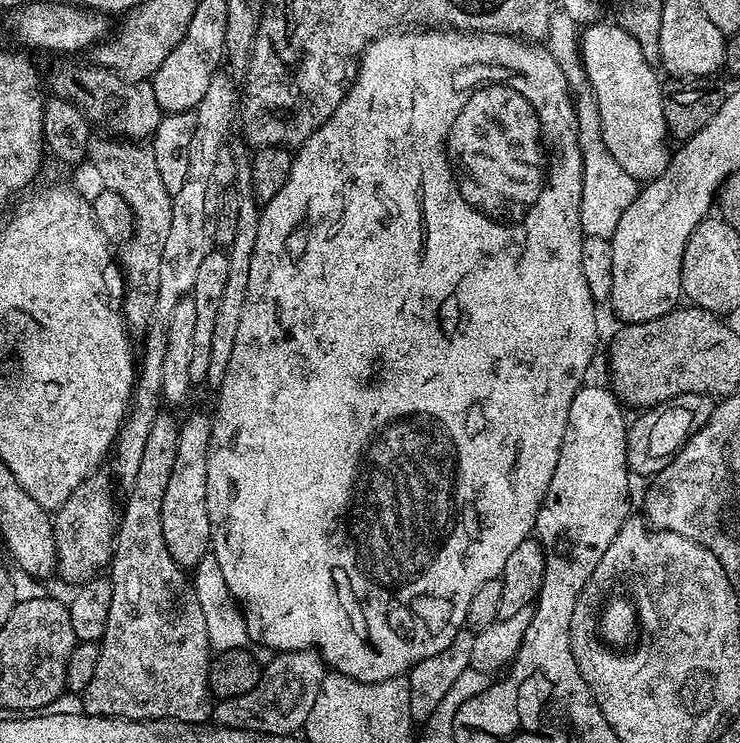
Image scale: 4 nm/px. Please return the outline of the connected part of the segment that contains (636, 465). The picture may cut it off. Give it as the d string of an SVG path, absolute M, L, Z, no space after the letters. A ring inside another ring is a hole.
M682 394L676 400L667 400L653 408L643 409L640 416L628 426L626 462L629 473L651 478L661 472L684 447L689 436L708 421L714 407L713 397L707 394Z

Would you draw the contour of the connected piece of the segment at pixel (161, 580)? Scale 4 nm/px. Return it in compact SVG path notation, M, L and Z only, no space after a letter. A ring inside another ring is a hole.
M161 414L154 418L146 446L142 449L138 475L127 489L128 501L125 504L123 501L118 516L114 555L110 561L113 598L104 636L99 641L98 666L94 666L94 678L90 678L82 694L83 711L90 716L115 716L122 720L177 720L183 724L208 724L214 716L214 697L208 686L210 645L206 634L206 614L202 614L202 602L193 581L189 577L187 580L185 569L170 558L166 538L162 538L162 498L166 495L166 482L170 482L170 470L174 470L179 433L177 417Z

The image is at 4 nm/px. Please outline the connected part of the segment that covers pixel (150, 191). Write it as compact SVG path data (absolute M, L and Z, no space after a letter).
M93 135L88 143L87 163L92 163L94 171L100 175L100 184L114 190L114 194L122 194L126 202L130 202L130 210L134 210L134 230L118 252L120 273L124 275L124 322L129 329L144 328L156 316L158 306L158 274L162 274L162 250L166 250L166 237L170 234L172 221L172 197L166 190L162 178L158 174L158 166L154 162L154 150L147 143L117 138L115 135Z

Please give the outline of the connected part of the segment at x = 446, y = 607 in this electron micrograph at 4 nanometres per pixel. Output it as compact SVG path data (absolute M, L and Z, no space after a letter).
M436 26L427 30L389 30L383 36L376 37L360 56L358 67L338 110L334 110L328 121L295 149L286 184L260 209L258 238L254 241L254 258L250 258L250 282L246 285L246 302L242 306L242 318L238 321L238 338L234 338L234 351L226 366L226 378L222 378L222 386L218 390L217 396L220 397L216 400L216 412L211 413L206 506L212 527L210 552L218 558L218 566L222 566L222 578L226 578L226 586L230 586L232 597L242 605L249 641L256 643L257 640L273 648L273 653L313 649L323 656L325 665L331 671L340 672L363 684L377 684L408 674L416 663L441 653L454 642L455 635L465 627L470 602L478 590L490 579L500 579L510 554L514 554L516 547L533 535L544 495L550 486L550 478L554 478L554 466L558 466L558 454L562 450L570 418L570 402L574 402L574 394L578 394L585 383L584 375L596 352L598 308L582 272L585 234L580 225L582 154L578 144L576 111L559 59L540 47L544 46L533 47L523 39L498 32L461 32L441 30Z

